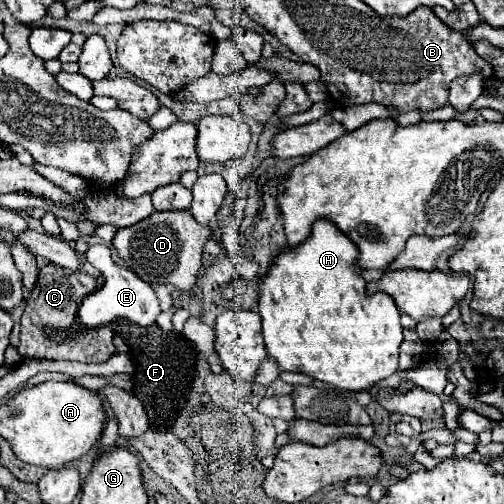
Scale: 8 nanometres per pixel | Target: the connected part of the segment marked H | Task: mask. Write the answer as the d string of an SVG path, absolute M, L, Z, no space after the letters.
M319 219L313 225L311 237L295 249L283 249L269 267L267 277L259 283L259 313L263 317L267 355L281 371L305 373L315 381L329 383L347 393L369 391L399 371L399 345L403 341L397 305L385 293L365 295L365 281L359 275L361 269L353 267L353 259L357 259L357 247L353 247L337 227Z

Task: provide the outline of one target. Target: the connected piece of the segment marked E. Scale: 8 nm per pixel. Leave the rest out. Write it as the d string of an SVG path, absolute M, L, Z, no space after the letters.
M91 245L89 251L85 253L85 257L93 267L97 267L103 273L105 285L99 291L95 291L91 297L85 297L85 301L81 303L79 313L77 313L77 323L81 329L93 329L99 325L109 325L113 319L129 319L131 323L135 323L139 327L149 327L155 323L161 309L159 309L159 299L157 299L151 285L141 281L127 267L117 265L111 259L111 251L107 245Z

